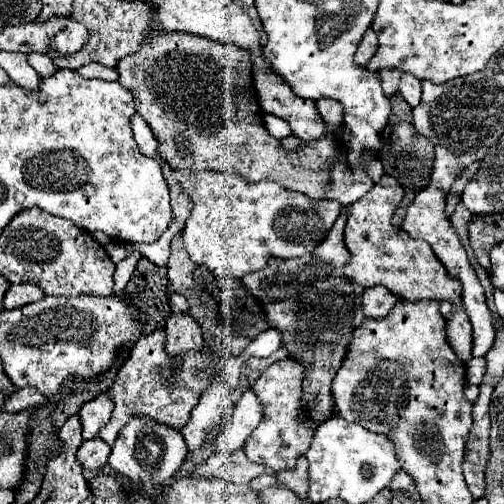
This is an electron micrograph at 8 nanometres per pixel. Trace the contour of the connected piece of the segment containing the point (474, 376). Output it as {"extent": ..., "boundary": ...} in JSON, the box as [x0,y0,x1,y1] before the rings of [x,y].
{"extent":[467,357,485,385],"boundary":[[[479,357],[479,359],[471,359],[467,363],[467,381],[473,383],[473,385],[479,385],[481,379],[485,375],[485,359]]]}

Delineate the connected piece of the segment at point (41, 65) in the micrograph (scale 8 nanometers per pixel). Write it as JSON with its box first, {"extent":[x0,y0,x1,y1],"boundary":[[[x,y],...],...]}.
{"extent":[27,55,55,77],"boundary":[[[27,55],[27,59],[29,59],[29,63],[37,69],[37,73],[39,73],[41,77],[45,77],[45,75],[51,73],[51,71],[55,71],[55,69],[53,69],[53,61],[49,61],[49,57],[43,57],[43,55]]]}

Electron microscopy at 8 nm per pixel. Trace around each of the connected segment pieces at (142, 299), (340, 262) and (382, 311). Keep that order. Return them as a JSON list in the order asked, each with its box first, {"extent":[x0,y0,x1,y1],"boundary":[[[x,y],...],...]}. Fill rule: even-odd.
[{"extent":[127,259,171,335],"boundary":[[[139,259],[129,283],[127,283],[127,301],[133,301],[145,313],[143,335],[163,329],[165,319],[171,313],[167,299],[167,269],[153,265],[149,259]]]},{"extent":[241,209,355,423],"boundary":[[[341,209],[329,235],[313,255],[299,259],[271,259],[261,271],[249,273],[241,279],[243,287],[259,301],[271,329],[281,333],[281,349],[305,367],[303,377],[303,401],[315,421],[325,423],[335,417],[335,401],[331,395],[331,383],[343,365],[347,347],[351,343],[353,315],[355,315],[355,293],[353,283],[343,275],[343,267],[351,253],[343,243],[343,227],[347,221],[347,209]]]},{"extent":[363,287,397,319],"boundary":[[[371,287],[363,293],[363,313],[373,319],[385,317],[395,307],[395,303],[397,299],[391,295],[391,291],[387,291],[387,287]]]}]

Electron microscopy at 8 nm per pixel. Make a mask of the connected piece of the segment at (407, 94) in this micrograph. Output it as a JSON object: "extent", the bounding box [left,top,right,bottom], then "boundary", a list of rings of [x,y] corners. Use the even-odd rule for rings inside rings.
{"extent":[399,73,421,107],"boundary":[[[403,73],[403,75],[401,75],[399,93],[403,95],[403,99],[405,99],[411,107],[417,107],[419,101],[421,101],[421,81],[415,79],[415,75],[411,75],[411,73]]]}

